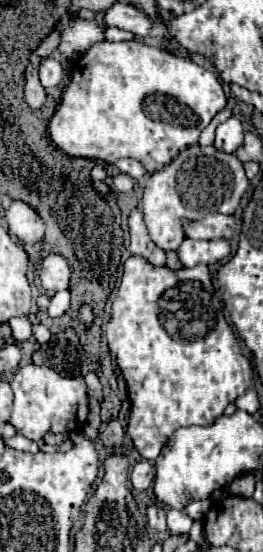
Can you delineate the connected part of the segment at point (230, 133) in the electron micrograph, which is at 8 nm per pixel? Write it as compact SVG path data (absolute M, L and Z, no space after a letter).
M229 118L227 122L223 122L221 126L217 126L215 132L215 142L213 146L219 152L235 152L239 146L243 144L243 126L237 118Z

